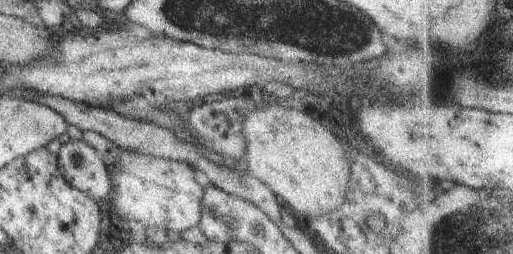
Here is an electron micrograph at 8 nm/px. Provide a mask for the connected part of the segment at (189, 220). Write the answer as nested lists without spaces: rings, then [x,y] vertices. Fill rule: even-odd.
[[[120,151],[120,163],[110,169],[114,173],[114,187],[110,196],[113,213],[118,213],[129,224],[139,221],[145,229],[160,226],[169,233],[175,231],[181,234],[185,229],[200,224],[200,201],[204,189],[195,180],[193,171],[196,168],[183,162]]]

